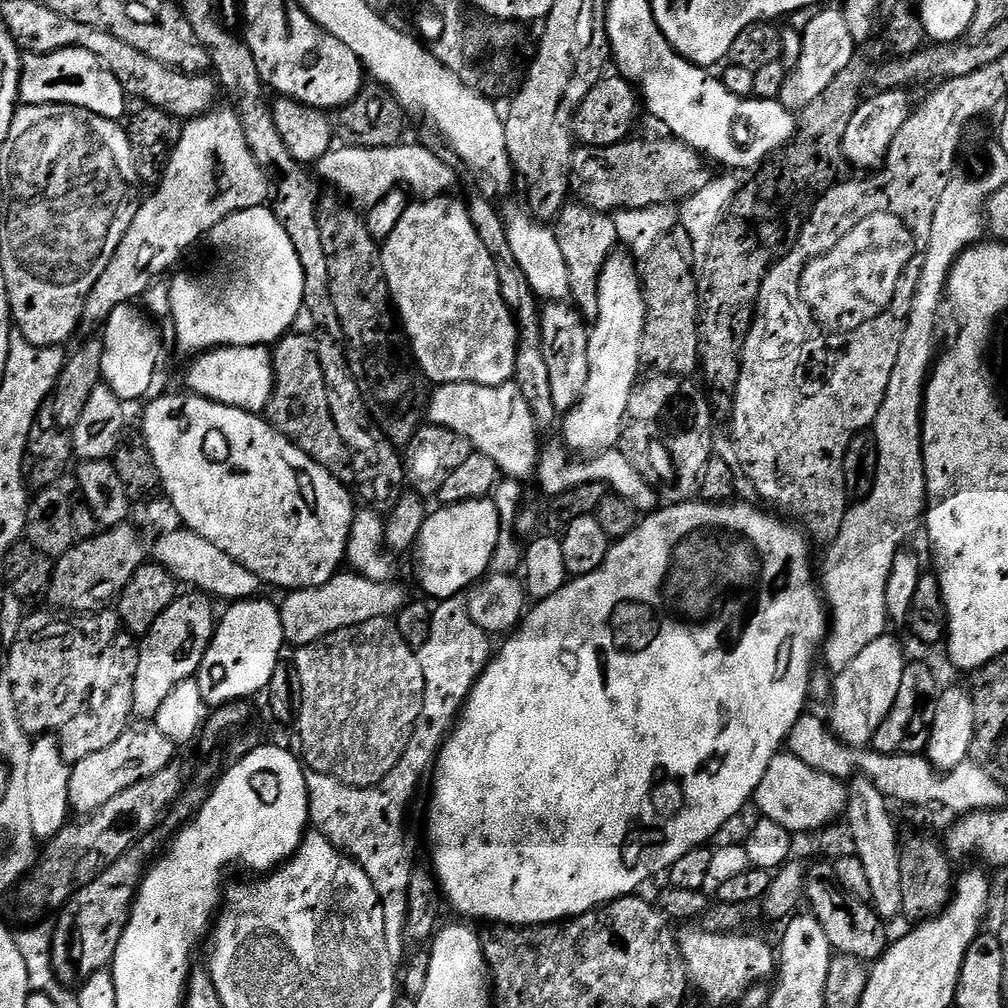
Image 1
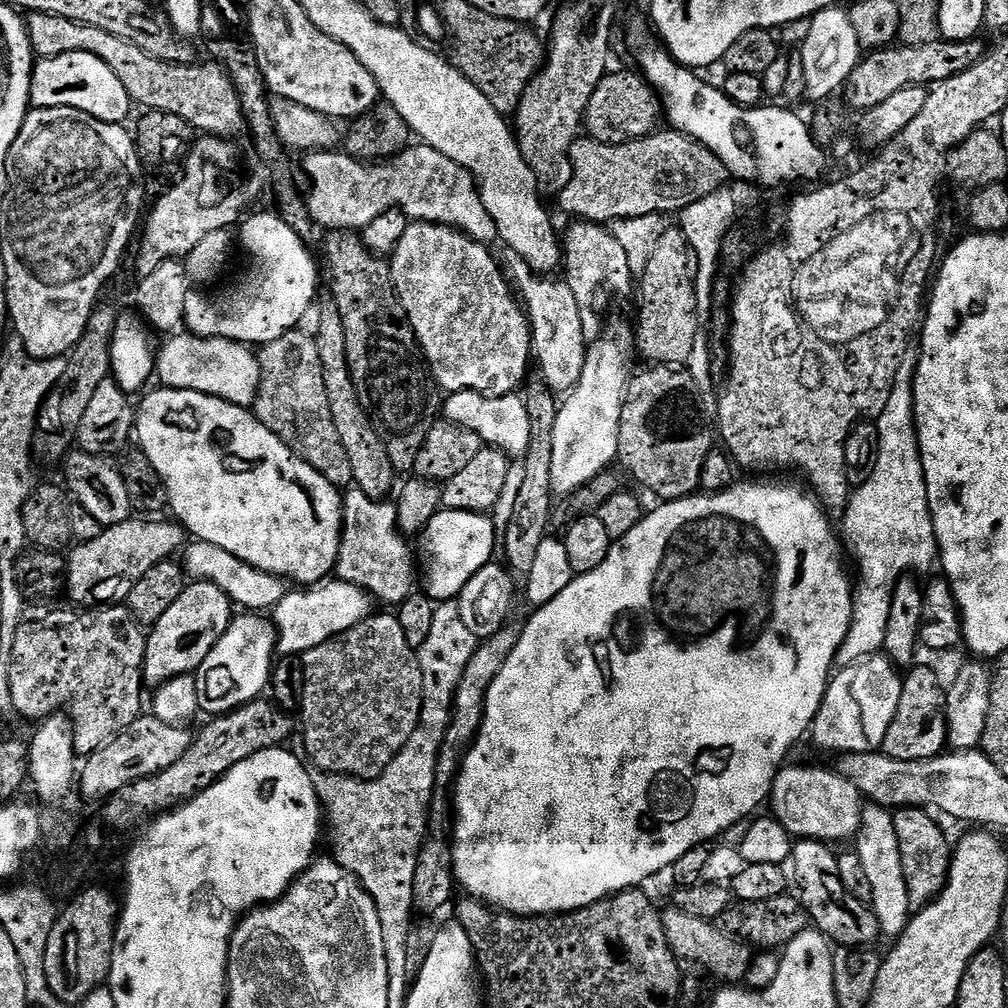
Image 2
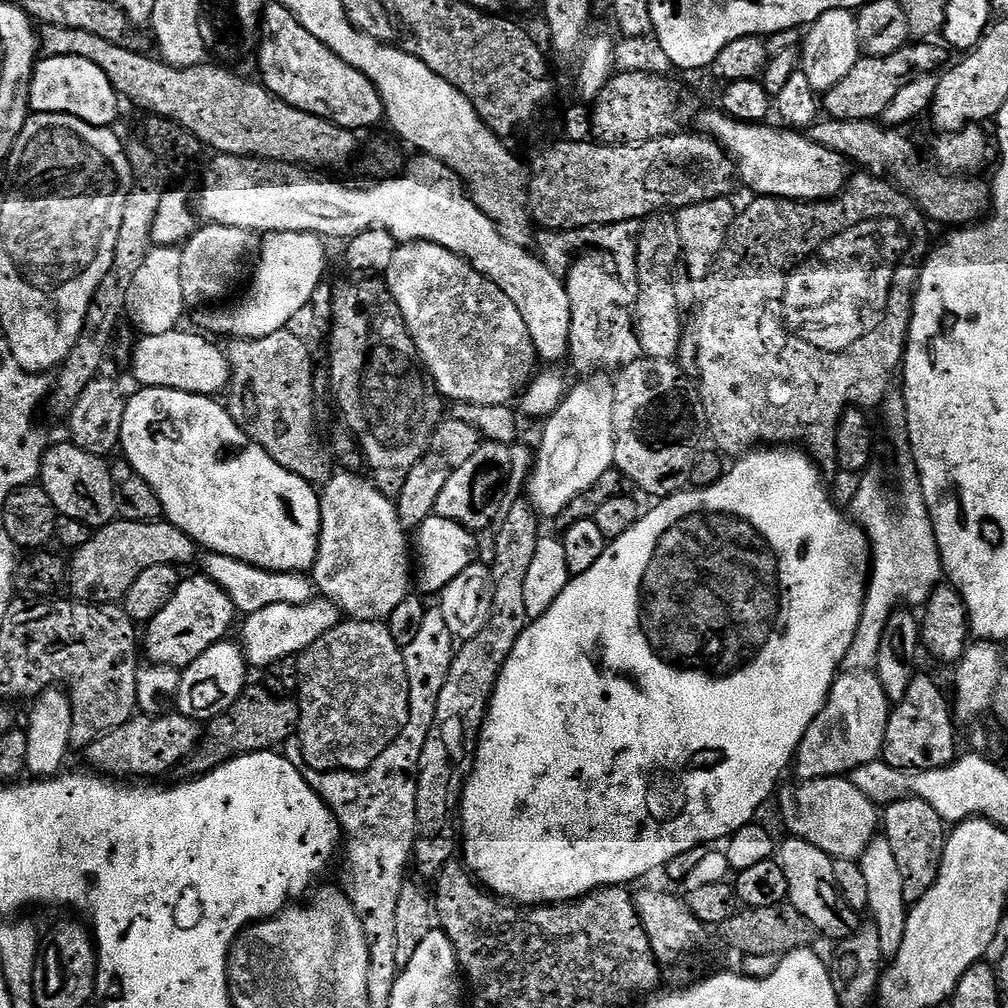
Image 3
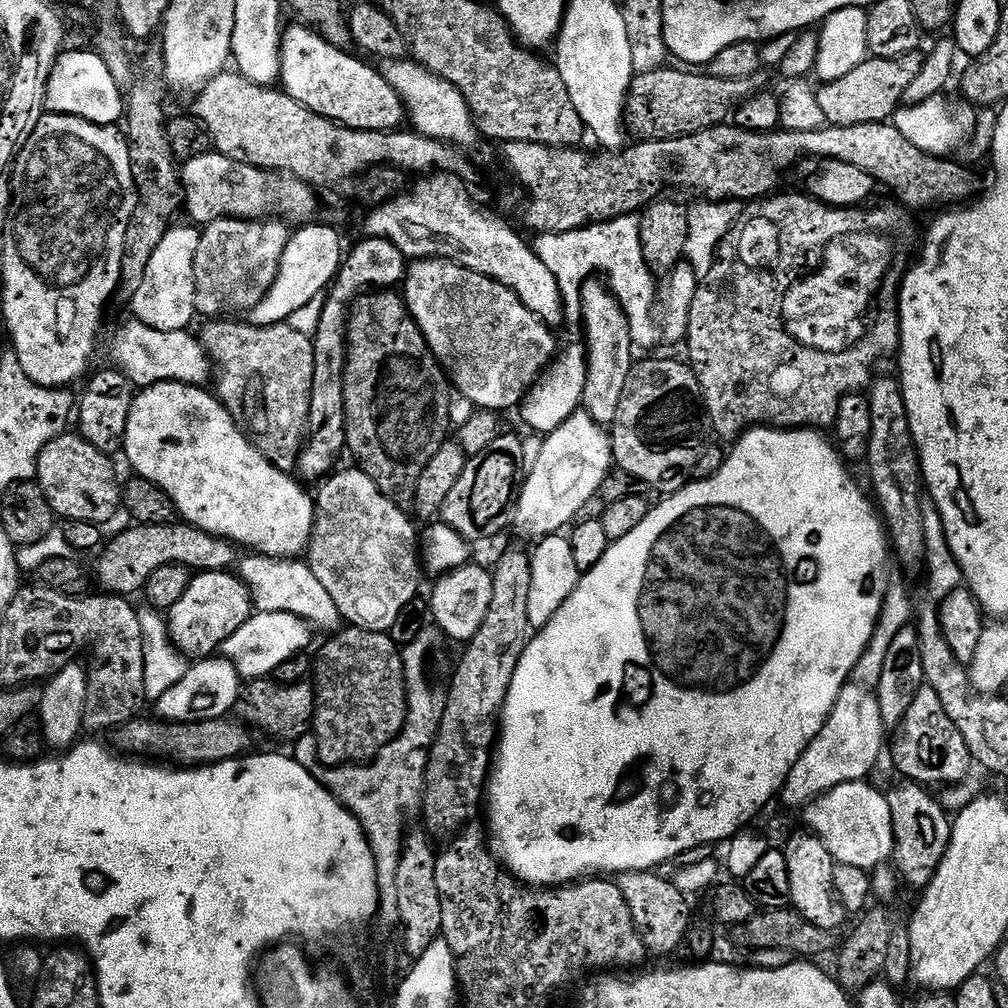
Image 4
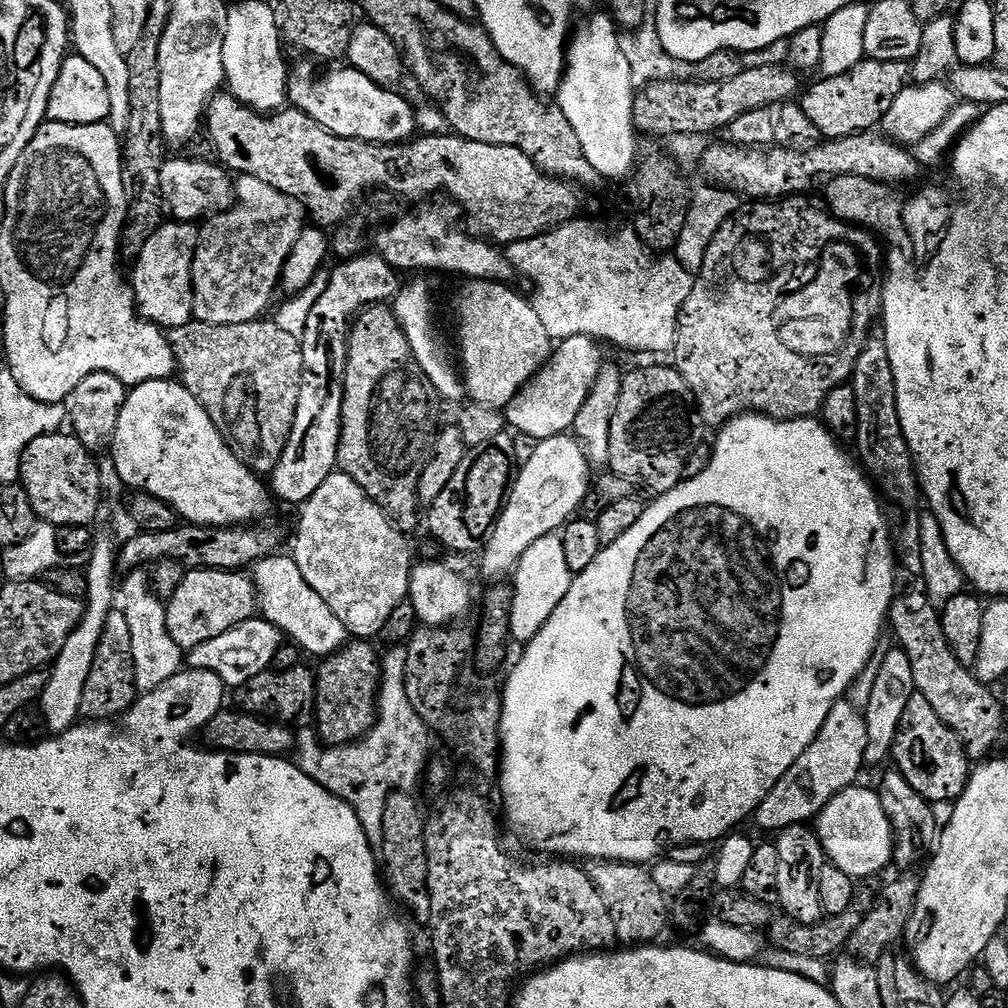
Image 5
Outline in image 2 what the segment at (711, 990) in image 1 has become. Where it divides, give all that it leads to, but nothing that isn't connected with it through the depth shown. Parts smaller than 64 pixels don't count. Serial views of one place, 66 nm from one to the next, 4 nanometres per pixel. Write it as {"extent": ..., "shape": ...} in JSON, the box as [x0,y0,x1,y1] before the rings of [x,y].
{"extent":[662,906,754,982],"shape":[[[674,906],[663,909],[662,919],[666,942],[675,959],[685,960],[688,966],[704,969],[709,977],[717,976],[718,979],[724,980],[720,982],[740,982],[745,979],[751,968],[754,952],[744,941],[717,928],[713,921],[694,918],[694,914],[686,914]]]}

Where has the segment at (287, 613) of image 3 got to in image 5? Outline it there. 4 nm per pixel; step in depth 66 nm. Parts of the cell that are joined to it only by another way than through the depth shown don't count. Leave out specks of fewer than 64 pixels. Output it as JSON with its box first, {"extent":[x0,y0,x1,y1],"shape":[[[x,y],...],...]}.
{"extent":[186,618,282,690],"shape":[[[253,618],[236,628],[226,630],[226,634],[218,634],[218,638],[210,638],[210,642],[195,645],[187,653],[186,664],[188,668],[218,673],[229,689],[236,690],[250,678],[269,671],[275,665],[275,656],[282,647],[280,638],[282,639],[282,632],[271,619]]]}

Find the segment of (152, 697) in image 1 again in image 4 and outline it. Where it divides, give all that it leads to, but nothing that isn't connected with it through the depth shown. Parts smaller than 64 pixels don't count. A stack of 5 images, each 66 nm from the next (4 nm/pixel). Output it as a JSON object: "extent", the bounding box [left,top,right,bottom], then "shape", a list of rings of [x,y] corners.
{"extent":[167,571,254,658],"shape":[[[231,571],[200,572],[193,575],[190,586],[174,606],[167,609],[168,634],[173,647],[187,658],[208,658],[223,645],[228,636],[254,615],[252,594]]]}

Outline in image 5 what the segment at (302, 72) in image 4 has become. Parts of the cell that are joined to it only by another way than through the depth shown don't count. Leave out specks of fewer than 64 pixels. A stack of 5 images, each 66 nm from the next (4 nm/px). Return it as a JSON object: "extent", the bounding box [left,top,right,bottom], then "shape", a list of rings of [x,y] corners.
{"extent":[294,66,417,144],"shape":[[[343,66],[325,74],[321,80],[295,81],[294,88],[300,91],[300,97],[294,100],[295,107],[314,118],[322,127],[344,138],[366,140],[372,144],[403,144],[417,135],[416,112],[408,100],[403,100],[391,87],[371,80],[355,66]]]}

